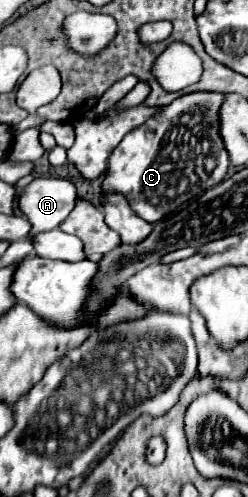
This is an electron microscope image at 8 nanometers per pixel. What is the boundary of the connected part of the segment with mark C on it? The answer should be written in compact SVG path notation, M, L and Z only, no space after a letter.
M188 93L178 97L174 103L160 107L160 111L152 119L148 119L144 127L130 131L108 159L108 171L102 181L102 199L106 195L118 193L126 197L130 209L136 211L144 221L160 223L168 215L174 215L188 203L196 201L206 189L218 185L226 177L230 165L228 153L224 151L218 133L218 109L222 101L222 93Z

